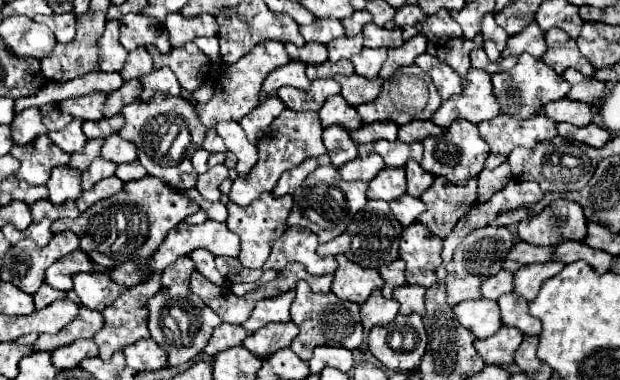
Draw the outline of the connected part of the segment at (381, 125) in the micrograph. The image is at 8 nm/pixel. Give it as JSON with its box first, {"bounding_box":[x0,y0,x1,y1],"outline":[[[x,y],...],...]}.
{"bounding_box":[351,121,397,143],"outline":[[[375,121],[375,123],[365,123],[361,129],[351,131],[351,139],[355,143],[371,143],[379,139],[395,141],[397,139],[397,125],[393,121]]]}

